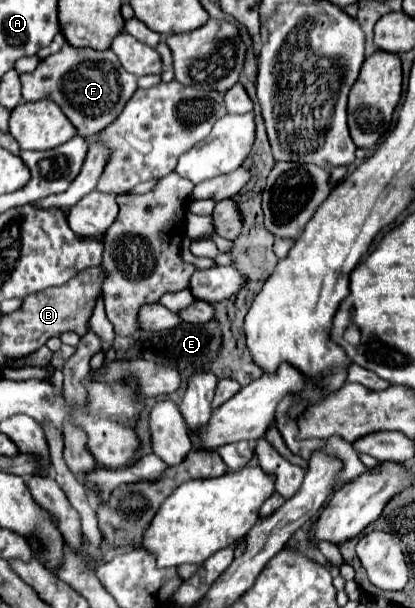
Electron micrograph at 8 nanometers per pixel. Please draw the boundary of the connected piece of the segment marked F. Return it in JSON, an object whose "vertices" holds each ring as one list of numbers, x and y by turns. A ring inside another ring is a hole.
{"vertices":[[68,42,56,54,40,60,34,72,20,74,22,98,26,102,36,102,42,98,54,100,84,138,98,134,118,116,118,112,122,112,138,88,136,80,138,78,134,74,122,68,112,50,98,52,92,48,74,48]]}

